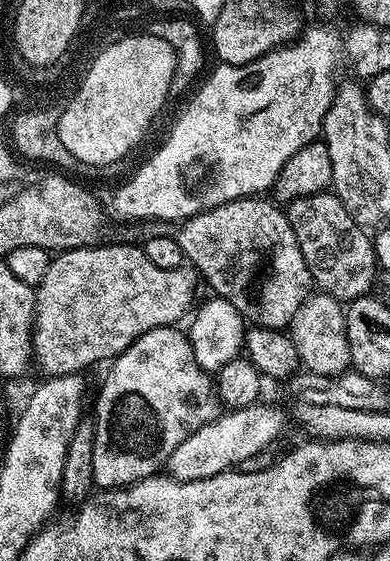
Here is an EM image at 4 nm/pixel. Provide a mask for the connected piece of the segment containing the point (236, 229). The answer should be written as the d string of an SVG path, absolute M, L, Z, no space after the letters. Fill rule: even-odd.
M246 198L220 204L180 221L175 235L186 261L200 273L204 283L206 280L220 299L231 302L231 306L235 306L235 310L239 310L250 325L285 330L292 325L297 309L309 299L314 283L307 270L307 262L303 262L288 215L276 203L266 200Z

